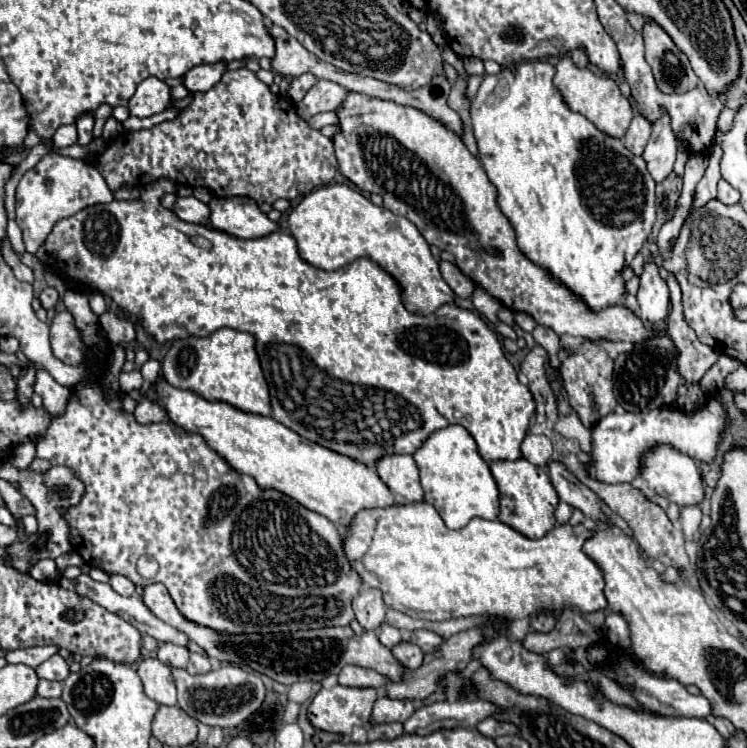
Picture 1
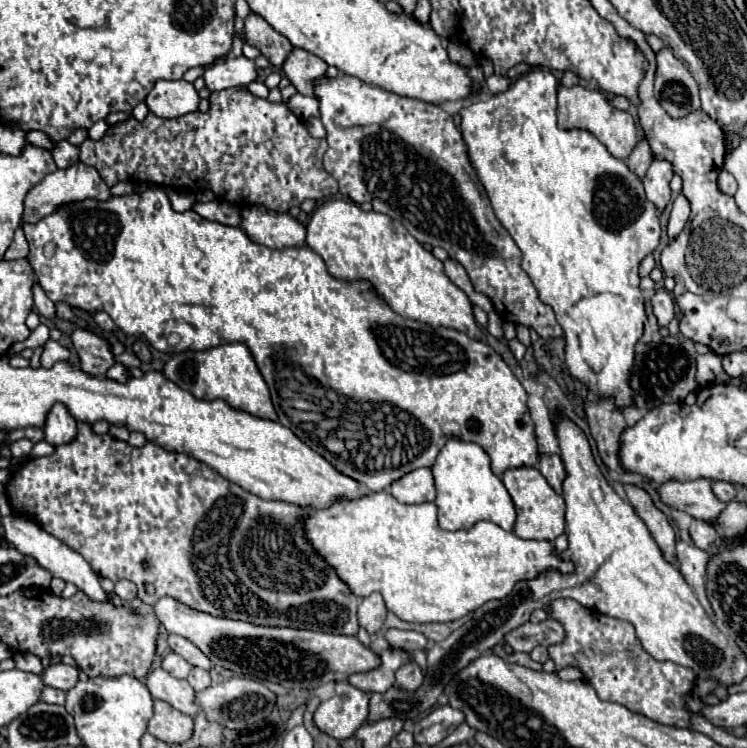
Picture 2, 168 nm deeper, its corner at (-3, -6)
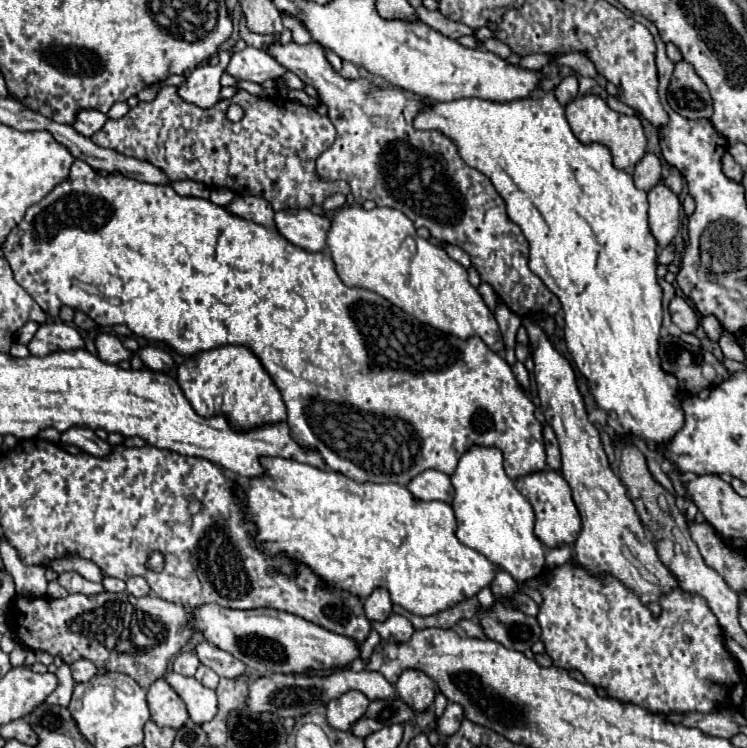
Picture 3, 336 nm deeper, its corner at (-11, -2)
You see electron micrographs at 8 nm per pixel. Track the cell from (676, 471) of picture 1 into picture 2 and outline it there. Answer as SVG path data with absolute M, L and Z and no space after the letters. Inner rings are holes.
M704 478L690 480L690 482L670 480L670 482L664 482L658 488L658 492L664 504L668 504L670 508L684 510L696 520L704 520L708 524L712 524L726 508L726 504L720 502L712 492L710 480L704 480Z

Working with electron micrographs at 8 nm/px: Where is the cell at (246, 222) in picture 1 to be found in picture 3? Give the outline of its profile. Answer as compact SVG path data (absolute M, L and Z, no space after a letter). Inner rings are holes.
M280 210L274 214L274 224L290 244L302 250L320 252L326 246L330 220L310 210Z

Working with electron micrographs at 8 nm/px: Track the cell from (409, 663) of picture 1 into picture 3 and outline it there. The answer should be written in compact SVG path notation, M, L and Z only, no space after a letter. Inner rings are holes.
M404 670L396 682L396 690L406 704L422 712L432 704L436 684L420 670Z

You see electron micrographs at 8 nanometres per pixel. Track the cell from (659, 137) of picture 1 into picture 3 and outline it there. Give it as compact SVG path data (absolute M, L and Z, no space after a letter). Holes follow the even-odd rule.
M664 178L648 192L650 230L660 246L668 246L680 224L680 200L664 184Z

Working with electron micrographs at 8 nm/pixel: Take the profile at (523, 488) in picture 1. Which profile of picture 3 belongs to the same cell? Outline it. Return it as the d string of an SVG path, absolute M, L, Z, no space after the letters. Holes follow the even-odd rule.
M554 470L532 472L532 474L516 478L514 484L520 490L520 494L534 508L534 514L536 514L534 534L538 536L540 542L544 542L550 548L556 548L560 544L572 544L576 540L576 536L580 534L580 528L582 528L580 526L580 514L578 514L578 510L574 506L568 482L558 472L554 472Z

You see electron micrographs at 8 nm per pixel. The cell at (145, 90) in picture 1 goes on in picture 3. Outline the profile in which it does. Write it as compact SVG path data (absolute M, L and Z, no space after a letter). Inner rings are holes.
M222 52L222 62L218 66L198 66L186 80L178 86L178 96L200 108L210 108L220 100L220 76L226 68L226 52Z

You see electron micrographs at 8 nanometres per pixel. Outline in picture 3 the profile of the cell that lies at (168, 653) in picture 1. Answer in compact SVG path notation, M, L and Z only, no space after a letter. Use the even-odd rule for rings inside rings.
M186 652L186 654L178 654L178 656L174 658L172 670L178 672L178 674L182 674L182 676L194 676L198 664L200 664L198 656L196 656L194 652Z

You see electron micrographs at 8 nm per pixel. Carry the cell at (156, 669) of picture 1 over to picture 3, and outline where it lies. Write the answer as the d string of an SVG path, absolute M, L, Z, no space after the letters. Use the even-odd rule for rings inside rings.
M170 672L166 676L166 682L184 700L188 714L196 724L204 724L204 722L214 718L214 714L216 714L216 694L214 694L214 690L204 688L196 678L180 676L176 672Z

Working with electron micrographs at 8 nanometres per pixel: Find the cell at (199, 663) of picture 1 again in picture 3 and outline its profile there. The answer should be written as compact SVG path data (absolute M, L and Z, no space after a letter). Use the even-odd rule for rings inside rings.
M200 664L198 666L198 672L196 672L196 676L194 676L200 684L204 684L206 688L216 688L218 686L218 674L212 670L212 668L208 668L208 666L204 666L204 664Z

